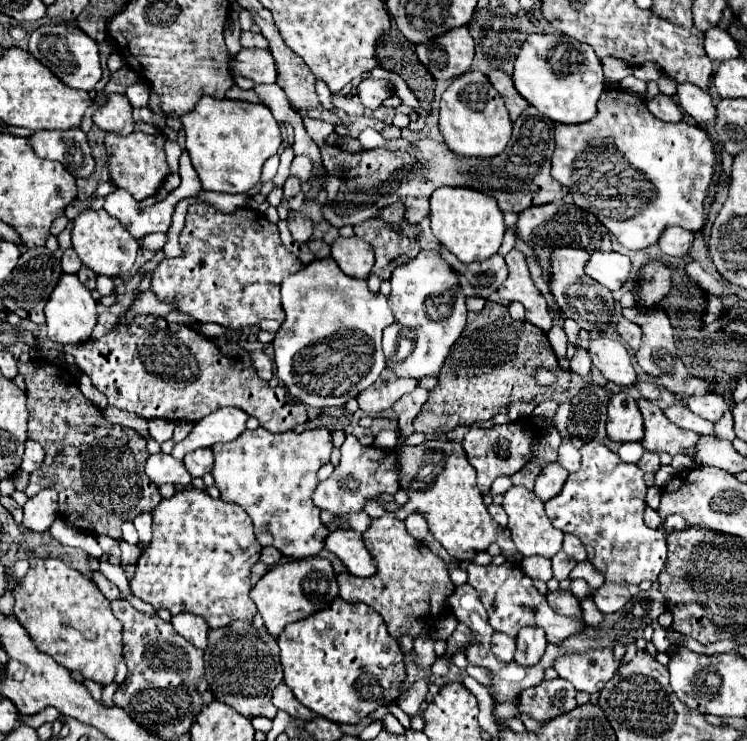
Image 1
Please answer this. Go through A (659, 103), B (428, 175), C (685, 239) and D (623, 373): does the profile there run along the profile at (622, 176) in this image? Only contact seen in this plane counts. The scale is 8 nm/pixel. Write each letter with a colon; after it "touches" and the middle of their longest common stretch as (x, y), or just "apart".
A: touches (659, 118)
B: touches (551, 161)
C: touches (675, 225)
D: apart

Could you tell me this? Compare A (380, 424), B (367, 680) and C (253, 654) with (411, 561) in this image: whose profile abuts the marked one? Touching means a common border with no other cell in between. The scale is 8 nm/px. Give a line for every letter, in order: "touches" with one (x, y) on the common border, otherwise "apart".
A: apart
B: touches (366, 604)
C: apart

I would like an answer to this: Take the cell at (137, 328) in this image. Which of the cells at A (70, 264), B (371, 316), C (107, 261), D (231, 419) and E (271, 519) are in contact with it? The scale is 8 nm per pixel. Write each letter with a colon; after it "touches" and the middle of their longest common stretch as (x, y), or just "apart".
A: apart
B: touches (289, 396)
C: apart
D: touches (221, 408)
E: touches (275, 432)

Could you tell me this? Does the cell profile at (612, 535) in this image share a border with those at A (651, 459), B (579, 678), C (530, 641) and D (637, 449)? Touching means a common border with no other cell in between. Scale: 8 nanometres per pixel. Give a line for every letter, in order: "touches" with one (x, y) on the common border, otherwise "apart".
A: touches (640, 468)
B: apart
C: apart
D: touches (623, 460)

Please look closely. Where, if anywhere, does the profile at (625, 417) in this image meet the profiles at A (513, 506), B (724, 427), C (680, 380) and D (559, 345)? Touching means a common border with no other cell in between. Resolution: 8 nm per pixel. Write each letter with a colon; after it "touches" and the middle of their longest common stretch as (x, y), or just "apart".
A: apart
B: apart
C: apart
D: apart

